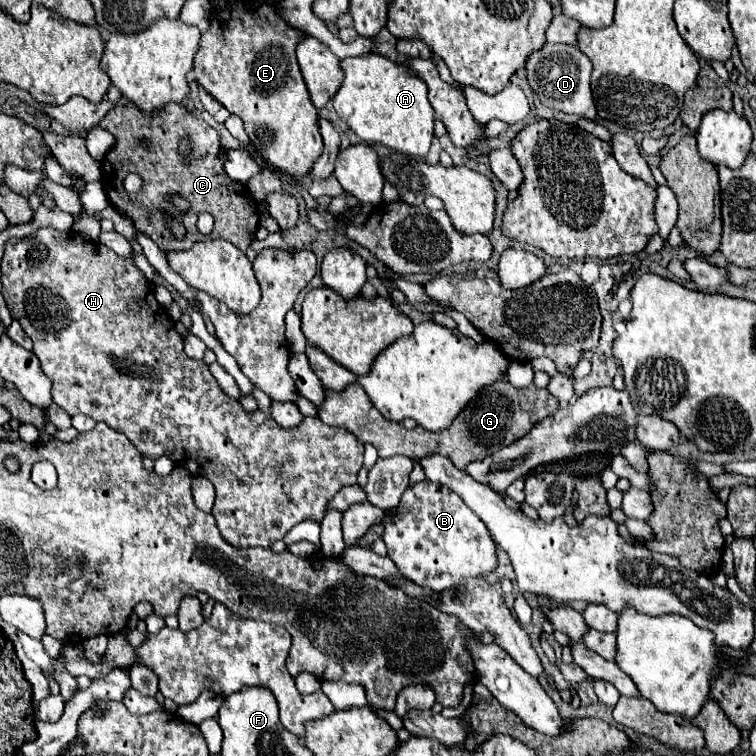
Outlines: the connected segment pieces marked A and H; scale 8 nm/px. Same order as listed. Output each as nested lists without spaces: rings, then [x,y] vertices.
[[[379,54],[343,58],[341,70],[343,82],[333,98],[339,118],[369,144],[383,144],[395,152],[423,158],[433,140],[435,120],[425,82]]]
[[[39,228],[35,234],[25,236],[21,240],[19,238],[7,240],[5,254],[1,260],[1,282],[3,282],[3,296],[5,296],[5,302],[11,310],[11,316],[21,324],[25,334],[33,340],[33,354],[39,358],[39,364],[41,364],[45,376],[53,382],[55,404],[61,406],[69,416],[85,414],[85,416],[91,416],[95,422],[107,422],[113,430],[123,432],[145,458],[157,460],[159,456],[167,456],[175,464],[187,468],[191,476],[207,478],[215,486],[215,504],[213,504],[211,514],[217,520],[217,528],[219,528],[223,540],[233,544],[235,548],[251,548],[251,546],[271,548],[271,544],[275,540],[283,540],[283,536],[301,520],[313,518],[313,520],[321,522],[325,516],[327,502],[343,486],[357,482],[357,472],[363,466],[363,444],[345,428],[327,426],[319,418],[305,418],[297,428],[285,430],[273,418],[263,414],[261,410],[247,414],[237,400],[233,400],[231,396],[225,396],[225,392],[221,392],[221,386],[217,384],[217,380],[213,380],[209,366],[201,360],[193,360],[183,354],[183,336],[175,330],[175,322],[171,320],[167,310],[161,308],[161,304],[157,304],[157,300],[153,296],[155,286],[135,266],[133,258],[121,258],[113,250],[103,246],[101,242],[83,240],[83,236],[79,236],[75,232],[59,232],[53,228]]]

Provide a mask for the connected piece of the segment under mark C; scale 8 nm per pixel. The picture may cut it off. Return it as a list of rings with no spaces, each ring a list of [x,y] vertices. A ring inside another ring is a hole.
[[[127,104],[111,108],[99,126],[115,136],[115,146],[101,160],[101,184],[107,192],[111,206],[127,218],[131,218],[135,228],[141,234],[149,236],[163,252],[181,252],[185,248],[191,248],[197,240],[203,240],[203,236],[195,232],[199,212],[211,212],[215,218],[215,228],[207,238],[229,240],[241,252],[247,252],[251,248],[251,242],[257,240],[259,228],[257,204],[243,184],[233,182],[229,180],[229,176],[225,176],[225,152],[229,150],[221,144],[219,134],[205,120],[191,116],[191,112],[181,104],[169,104],[153,116],[145,116],[133,104]],[[143,138],[151,142],[149,148],[143,148],[139,144]],[[181,138],[189,138],[193,142],[193,160],[189,166],[185,166],[177,154]],[[129,172],[135,172],[143,178],[143,190],[137,194],[129,194],[123,188],[123,180]],[[175,196],[185,198],[191,204],[191,208],[187,212],[177,210],[177,206],[171,202]],[[161,208],[181,218],[181,222],[187,228],[185,240],[177,242],[169,234],[159,214]]]

